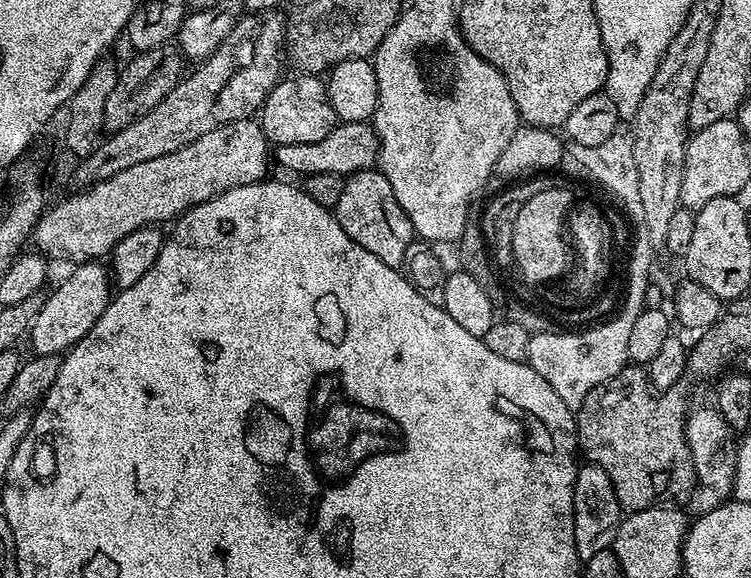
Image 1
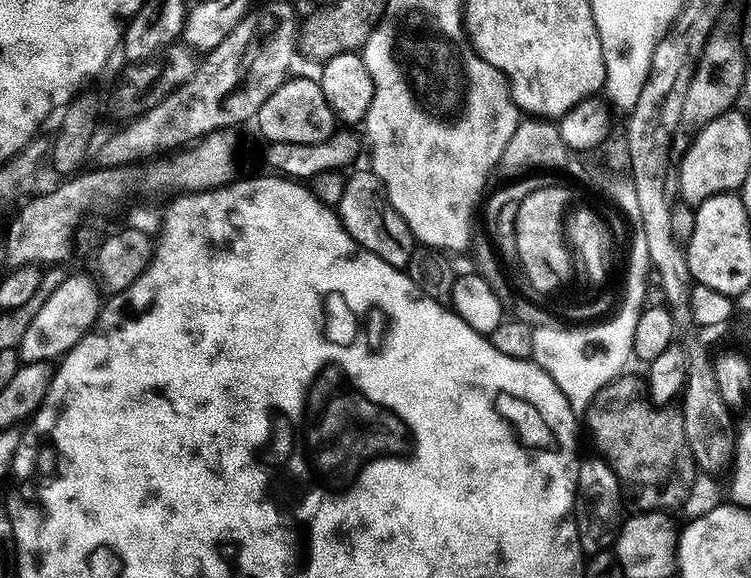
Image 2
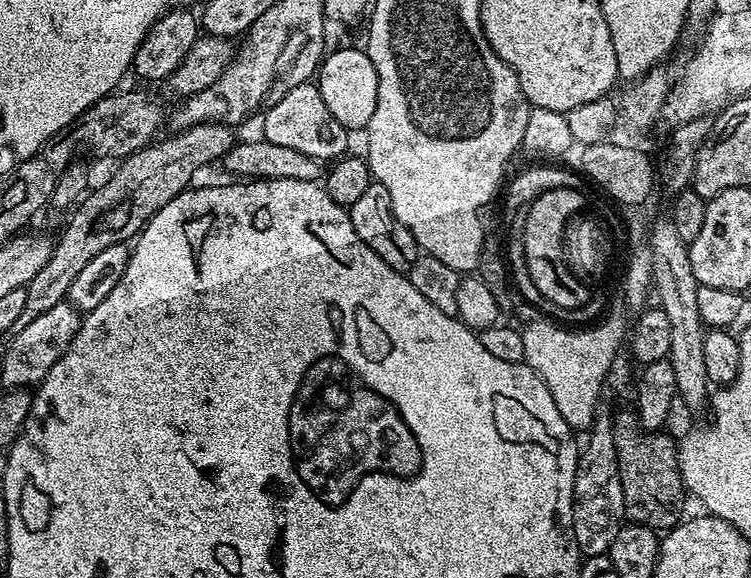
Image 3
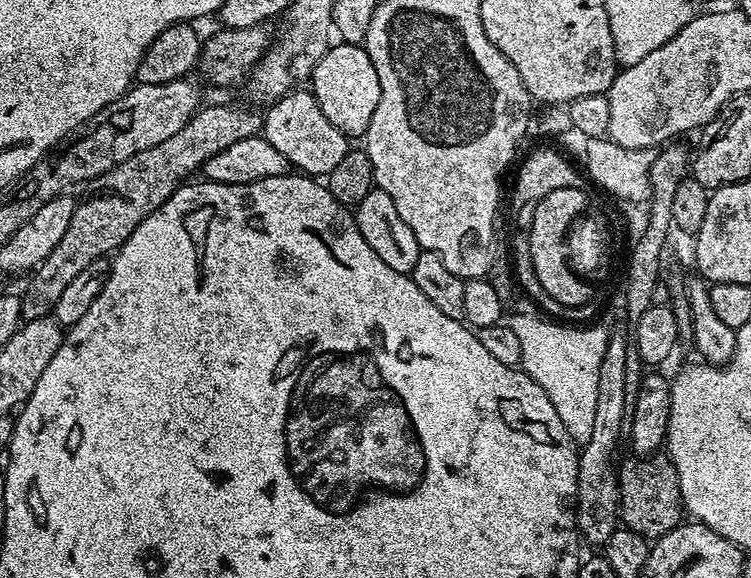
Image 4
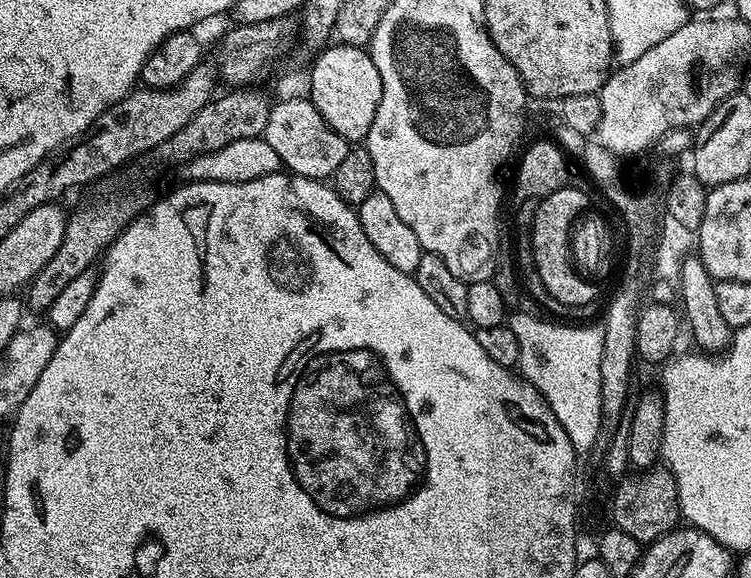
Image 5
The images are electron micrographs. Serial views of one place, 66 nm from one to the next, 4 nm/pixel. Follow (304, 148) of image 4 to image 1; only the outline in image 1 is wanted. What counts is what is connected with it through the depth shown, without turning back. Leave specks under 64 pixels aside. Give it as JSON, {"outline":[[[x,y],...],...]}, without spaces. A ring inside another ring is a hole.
{"outline":[[[296,76],[293,80],[281,79],[268,93],[258,112],[258,123],[265,138],[273,145],[294,142],[319,142],[330,134],[338,121],[330,106],[328,90],[323,79],[316,76]]]}

